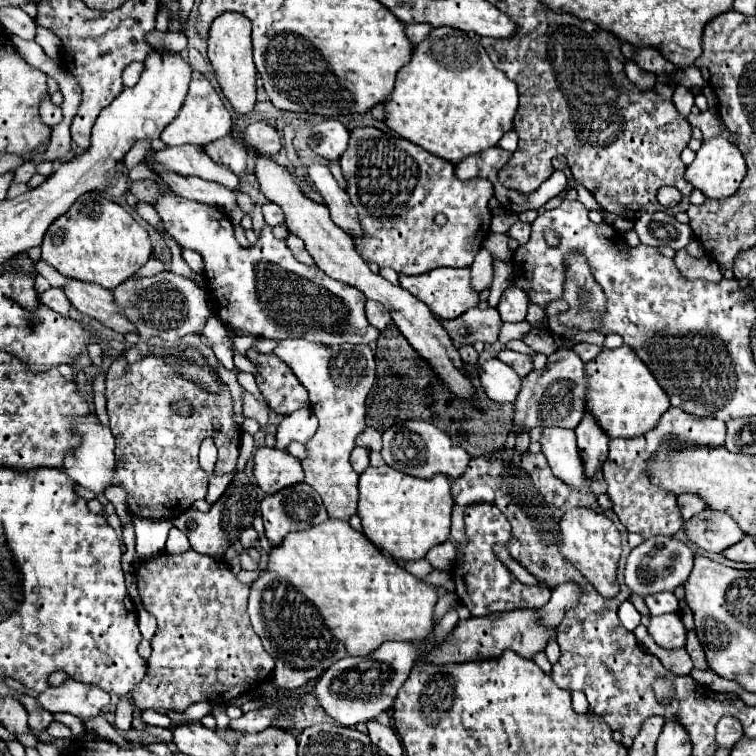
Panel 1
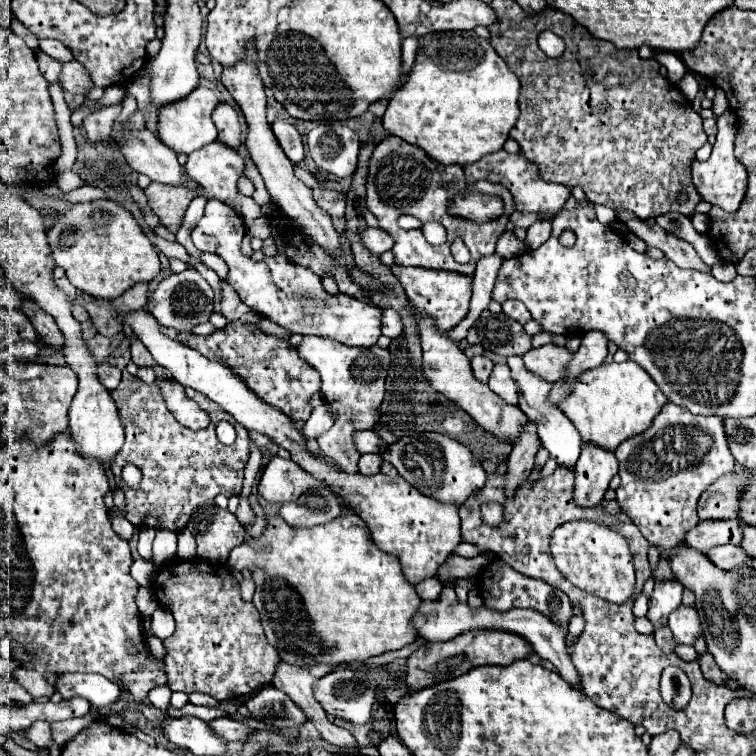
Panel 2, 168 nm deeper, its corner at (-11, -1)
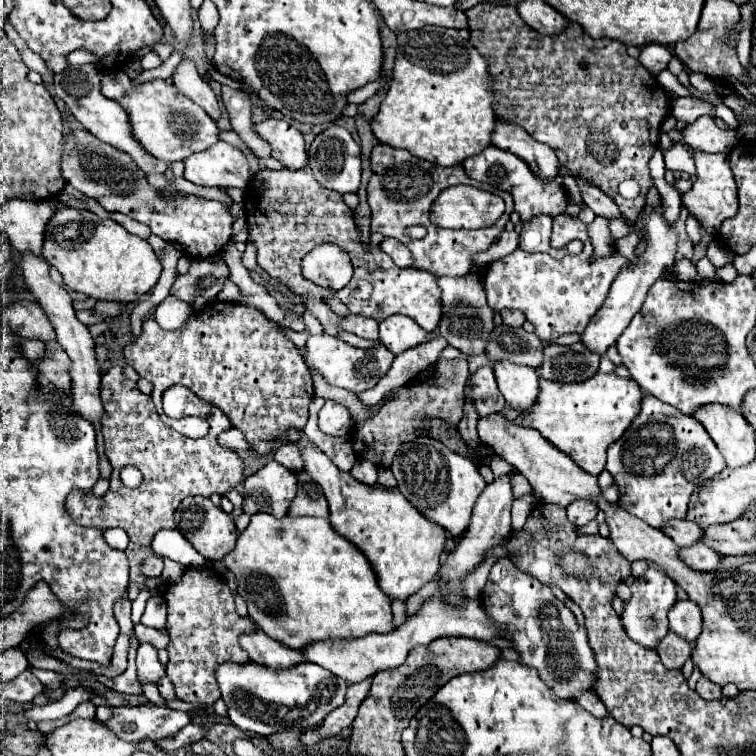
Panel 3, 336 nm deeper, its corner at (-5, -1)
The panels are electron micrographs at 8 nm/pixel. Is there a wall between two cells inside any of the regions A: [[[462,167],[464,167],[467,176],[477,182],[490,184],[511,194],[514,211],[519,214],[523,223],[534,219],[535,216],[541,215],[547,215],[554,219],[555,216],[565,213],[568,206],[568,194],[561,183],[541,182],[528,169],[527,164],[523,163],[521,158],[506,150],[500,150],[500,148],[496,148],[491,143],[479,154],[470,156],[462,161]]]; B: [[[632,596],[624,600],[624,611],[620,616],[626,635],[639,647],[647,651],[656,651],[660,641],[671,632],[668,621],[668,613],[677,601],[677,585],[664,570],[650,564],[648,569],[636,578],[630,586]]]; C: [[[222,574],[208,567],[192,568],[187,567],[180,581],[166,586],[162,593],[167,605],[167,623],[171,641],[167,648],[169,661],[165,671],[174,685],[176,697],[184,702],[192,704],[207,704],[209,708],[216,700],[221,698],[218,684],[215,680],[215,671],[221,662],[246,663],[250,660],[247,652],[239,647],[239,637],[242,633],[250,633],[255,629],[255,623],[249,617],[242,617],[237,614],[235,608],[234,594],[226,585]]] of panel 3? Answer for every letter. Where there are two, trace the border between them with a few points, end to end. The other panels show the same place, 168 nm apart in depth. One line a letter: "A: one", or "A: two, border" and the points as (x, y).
A: one
B: one
C: one

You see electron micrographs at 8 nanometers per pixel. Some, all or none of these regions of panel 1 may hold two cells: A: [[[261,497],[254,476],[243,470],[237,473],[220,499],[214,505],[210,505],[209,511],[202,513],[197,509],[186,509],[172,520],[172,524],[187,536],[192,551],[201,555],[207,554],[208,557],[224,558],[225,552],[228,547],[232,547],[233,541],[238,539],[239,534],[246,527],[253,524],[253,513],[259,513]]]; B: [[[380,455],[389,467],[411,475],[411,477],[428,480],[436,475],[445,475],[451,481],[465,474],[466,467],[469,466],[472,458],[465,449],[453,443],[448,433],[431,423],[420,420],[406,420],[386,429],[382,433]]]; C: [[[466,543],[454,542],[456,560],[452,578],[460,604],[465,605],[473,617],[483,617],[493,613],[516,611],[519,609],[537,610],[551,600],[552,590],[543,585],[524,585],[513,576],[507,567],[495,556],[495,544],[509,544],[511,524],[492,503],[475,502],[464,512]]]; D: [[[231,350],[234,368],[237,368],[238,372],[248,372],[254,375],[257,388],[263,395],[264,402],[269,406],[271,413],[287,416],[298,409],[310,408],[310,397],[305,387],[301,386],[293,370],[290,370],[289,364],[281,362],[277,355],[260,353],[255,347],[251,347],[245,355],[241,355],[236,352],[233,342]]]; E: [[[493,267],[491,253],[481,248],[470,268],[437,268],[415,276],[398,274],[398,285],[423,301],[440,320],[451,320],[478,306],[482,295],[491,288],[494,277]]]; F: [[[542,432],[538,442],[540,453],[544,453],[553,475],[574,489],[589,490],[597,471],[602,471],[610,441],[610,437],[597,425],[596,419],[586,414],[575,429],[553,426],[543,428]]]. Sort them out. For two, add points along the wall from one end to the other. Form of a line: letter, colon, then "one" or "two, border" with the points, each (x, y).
A: one
B: one
C: one
D: two, border (244, 355), (254, 366), (256, 370), (254, 375)
E: two, border (470, 268), (470, 286), (481, 295)
F: two, border (574, 429), (577, 452), (583, 464), (584, 473), (591, 480)

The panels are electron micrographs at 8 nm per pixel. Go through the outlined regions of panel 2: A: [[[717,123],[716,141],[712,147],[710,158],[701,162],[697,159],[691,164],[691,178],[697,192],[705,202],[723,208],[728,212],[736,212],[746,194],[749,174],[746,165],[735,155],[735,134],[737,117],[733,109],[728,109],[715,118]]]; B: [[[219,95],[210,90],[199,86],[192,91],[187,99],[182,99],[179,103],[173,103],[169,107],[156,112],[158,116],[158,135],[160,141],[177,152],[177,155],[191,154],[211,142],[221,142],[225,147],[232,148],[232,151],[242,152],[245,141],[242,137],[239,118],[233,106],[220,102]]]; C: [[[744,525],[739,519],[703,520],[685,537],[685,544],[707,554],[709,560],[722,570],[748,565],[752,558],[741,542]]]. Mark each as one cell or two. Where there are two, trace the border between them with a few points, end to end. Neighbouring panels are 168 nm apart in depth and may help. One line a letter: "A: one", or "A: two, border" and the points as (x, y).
A: one
B: two, border (221, 102), (211, 114), (211, 120), (217, 131), (217, 140)
C: two, border (740, 545), (716, 545), (706, 553)

